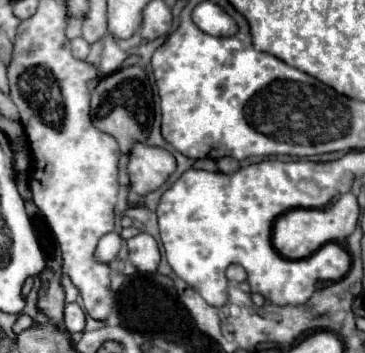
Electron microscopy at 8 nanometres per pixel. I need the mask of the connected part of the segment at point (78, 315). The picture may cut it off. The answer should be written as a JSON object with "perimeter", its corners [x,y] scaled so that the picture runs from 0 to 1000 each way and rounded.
{"perimeter":[[[208,856],[181,861],[181,873],[175,873],[175,924],[181,924],[181,935],[192,946],[230,935],[230,924],[236,924],[236,890],[230,890],[230,878]]]}

